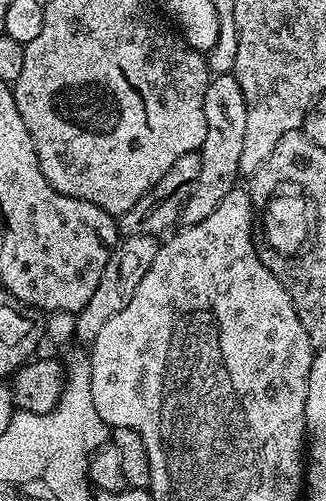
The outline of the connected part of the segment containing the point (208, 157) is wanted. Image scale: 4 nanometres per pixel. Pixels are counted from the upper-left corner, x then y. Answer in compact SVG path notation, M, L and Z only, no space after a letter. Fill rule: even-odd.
M234 72L214 74L205 91L205 143L197 151L201 159L201 176L197 178L197 187L193 187L193 195L189 195L179 216L184 226L201 223L201 219L207 218L221 204L221 199L236 188L238 181L235 180L241 177L241 151L245 148L246 114L245 95Z

